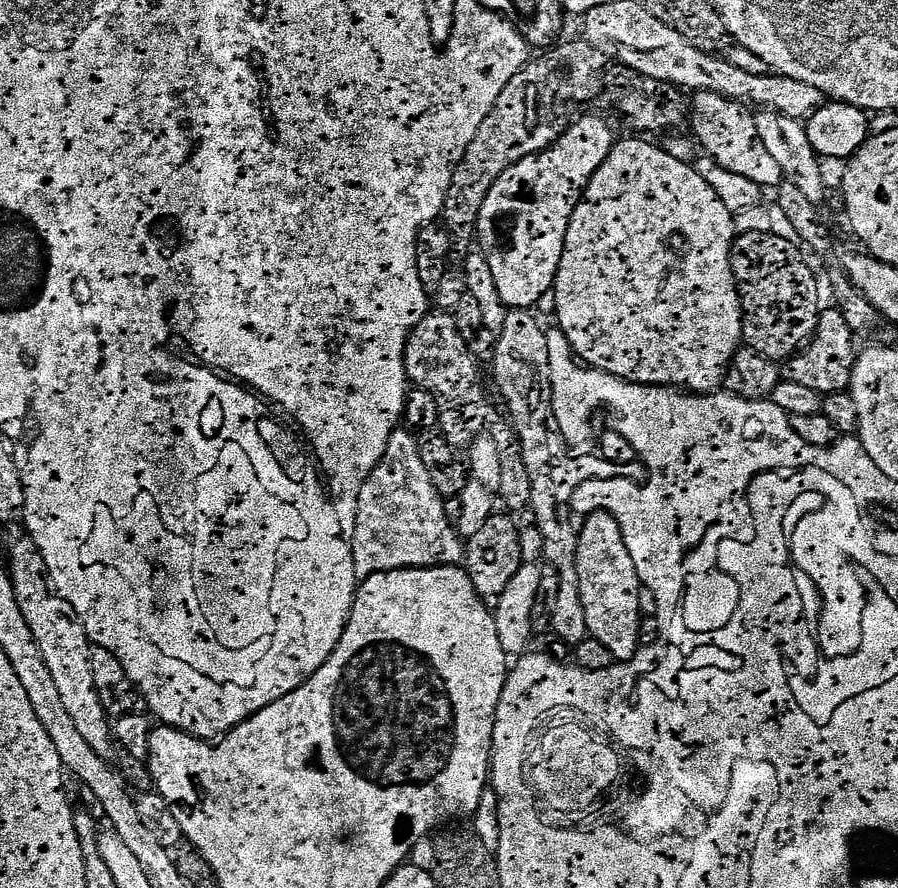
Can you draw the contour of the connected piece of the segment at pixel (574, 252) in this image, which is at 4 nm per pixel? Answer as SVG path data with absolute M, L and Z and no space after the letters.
M632 138L636 140L624 140L613 143L610 154L606 158L606 162L602 162L602 166L594 174L594 178L590 178L590 182L584 191L584 197L578 202L578 206L574 210L574 214L570 218L570 226L566 230L566 242L562 250L562 262L558 266L558 274L556 275L556 283L554 285L554 297L556 296L556 320L559 331L564 333L564 337L569 340L575 355L587 367L597 368L599 372L605 372L611 376L617 376L620 380L629 380L632 384L650 384L658 388L671 388L673 390L683 390L688 394L712 394L723 385L724 375L728 373L728 364L736 356L742 347L741 330L741 314L740 314L740 293L736 290L736 279L732 277L732 241L738 235L738 227L734 221L734 214L726 206L722 206L722 202L714 190L710 190L710 186L706 186L706 182L702 182L702 178L696 172L695 167L691 163L683 164L676 156L671 156L668 152L663 152L656 144L647 144L647 139Z

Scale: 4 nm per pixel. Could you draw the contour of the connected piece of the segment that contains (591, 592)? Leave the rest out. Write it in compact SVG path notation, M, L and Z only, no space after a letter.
M595 512L583 521L584 529L578 532L576 545L577 586L580 588L581 608L584 611L585 626L591 639L604 644L605 653L611 656L613 661L630 661L641 647L640 640L640 594L642 587L640 579L635 572L634 561L623 541L622 532L618 522L606 512Z

